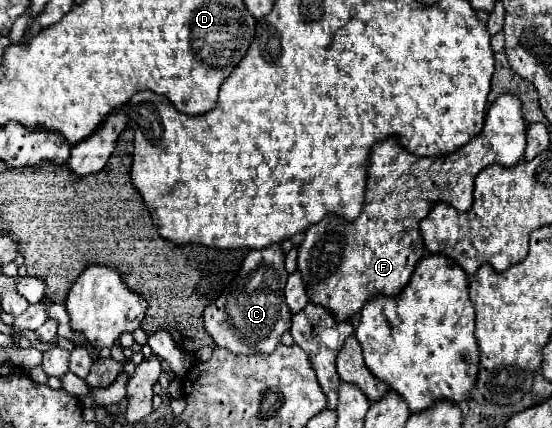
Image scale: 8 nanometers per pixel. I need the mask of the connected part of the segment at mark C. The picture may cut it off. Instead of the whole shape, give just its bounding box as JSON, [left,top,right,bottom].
[204,244,292,354]

